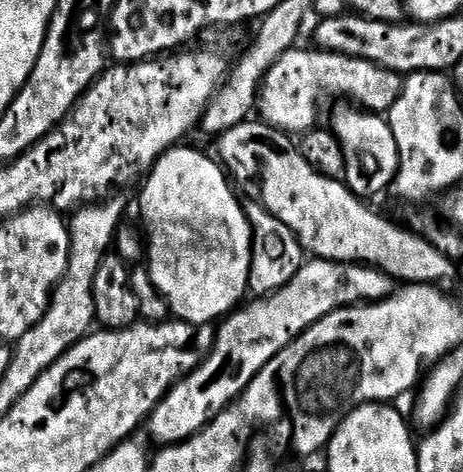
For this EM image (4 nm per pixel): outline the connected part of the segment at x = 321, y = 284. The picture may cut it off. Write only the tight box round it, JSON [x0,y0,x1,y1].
[147,258,394,447]

